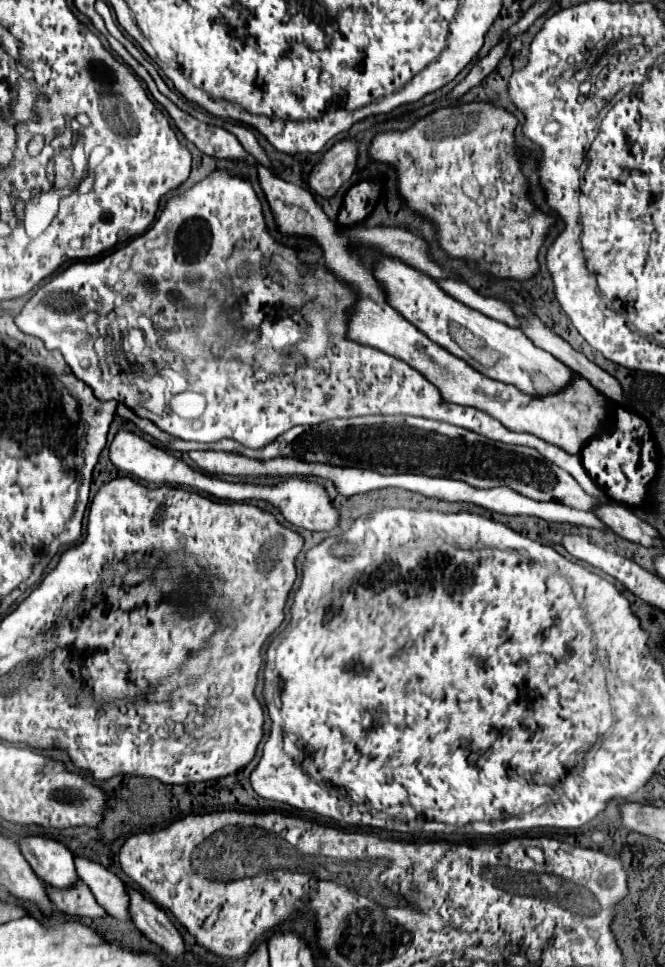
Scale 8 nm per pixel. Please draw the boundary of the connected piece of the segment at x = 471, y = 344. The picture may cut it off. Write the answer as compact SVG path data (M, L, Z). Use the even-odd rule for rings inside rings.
M384 257L384 261L376 265L376 277L380 277L380 283L384 289L388 289L388 301L400 315L404 315L434 343L468 361L476 371L488 375L490 379L518 385L528 395L548 395L562 389L562 385L568 385L572 369L568 369L562 361L544 349L538 349L520 329L494 321L480 311L456 301L452 295L440 289L436 281L414 273L414 269L408 269L408 265L402 261Z

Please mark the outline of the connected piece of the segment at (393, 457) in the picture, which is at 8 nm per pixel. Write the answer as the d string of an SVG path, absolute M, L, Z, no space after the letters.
M408 415L332 419L312 427L292 427L288 433L282 433L274 441L274 445L268 445L268 449L260 449L260 453L256 453L256 449L244 449L242 445L236 445L236 441L220 441L216 443L216 451L238 453L258 461L268 461L274 457L294 457L306 463L372 469L382 475L418 473L430 477L452 477L480 489L504 485L536 501L560 501L584 511L590 511L592 501L596 501L596 497L590 497L582 491L582 487L570 477L570 473L542 457L536 449L506 445L450 423Z

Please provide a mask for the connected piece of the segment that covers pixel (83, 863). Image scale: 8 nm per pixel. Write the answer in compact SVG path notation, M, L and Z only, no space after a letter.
M76 857L76 867L80 879L90 887L96 901L106 909L110 917L118 921L132 921L128 891L114 873L104 869L100 863L82 857Z

